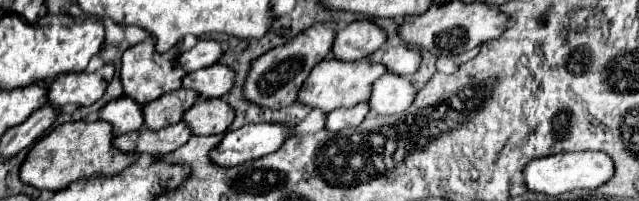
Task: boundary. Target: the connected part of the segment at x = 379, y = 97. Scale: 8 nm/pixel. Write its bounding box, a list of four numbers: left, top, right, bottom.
[368,72,416,114]

